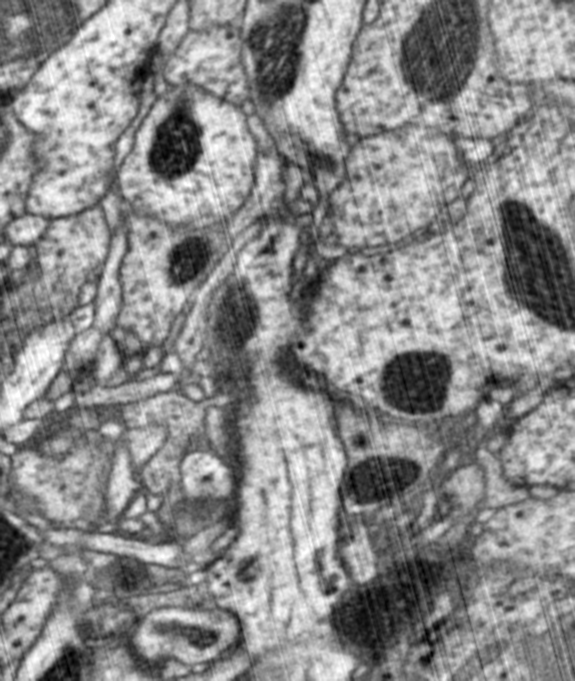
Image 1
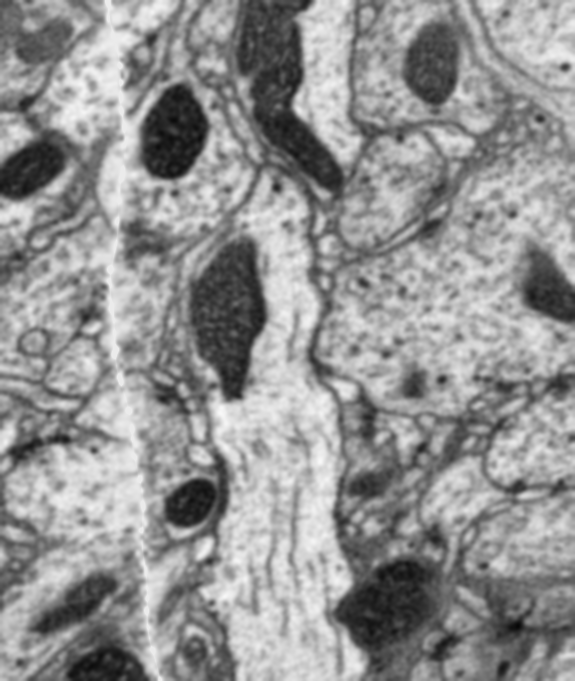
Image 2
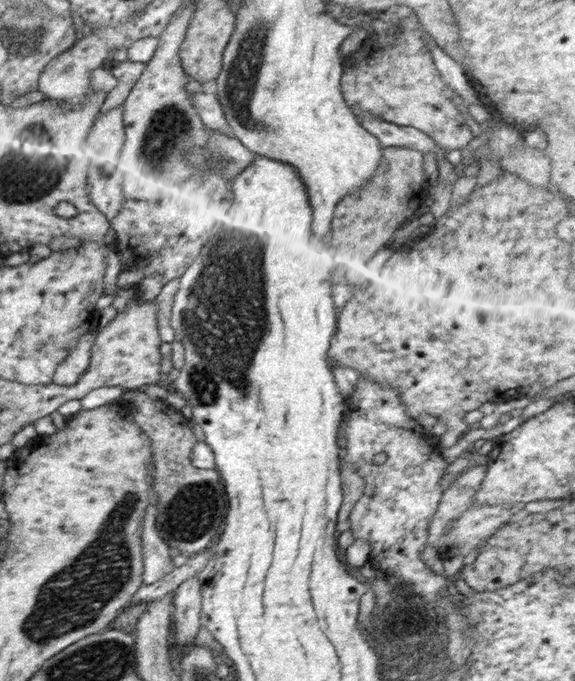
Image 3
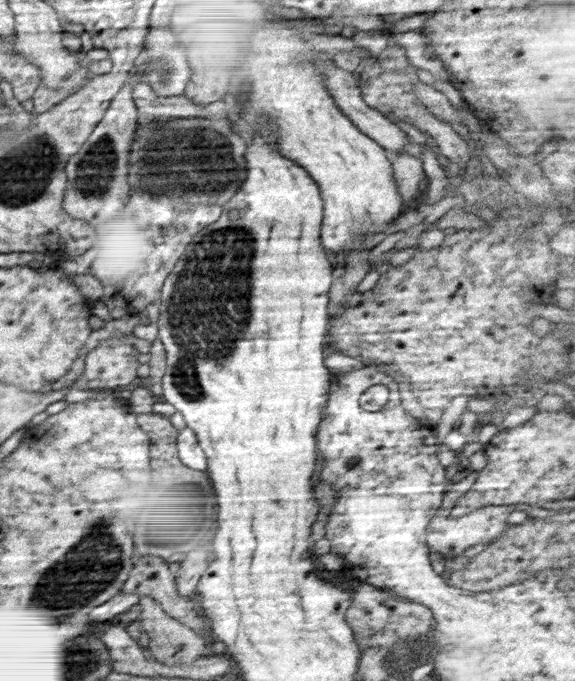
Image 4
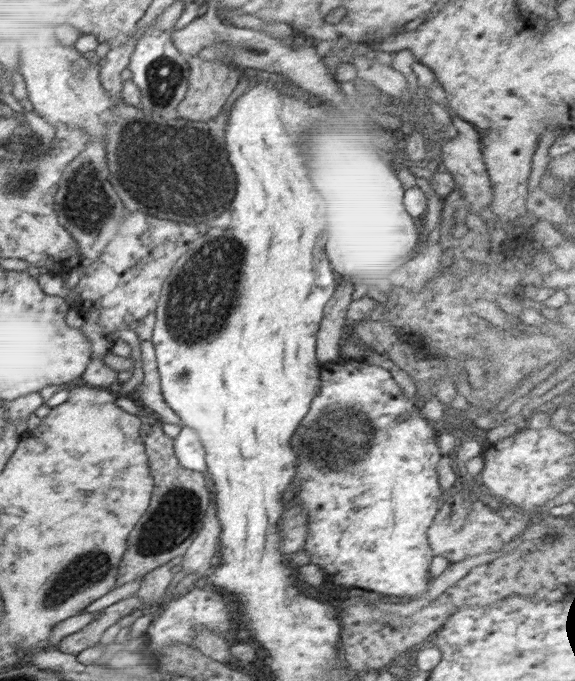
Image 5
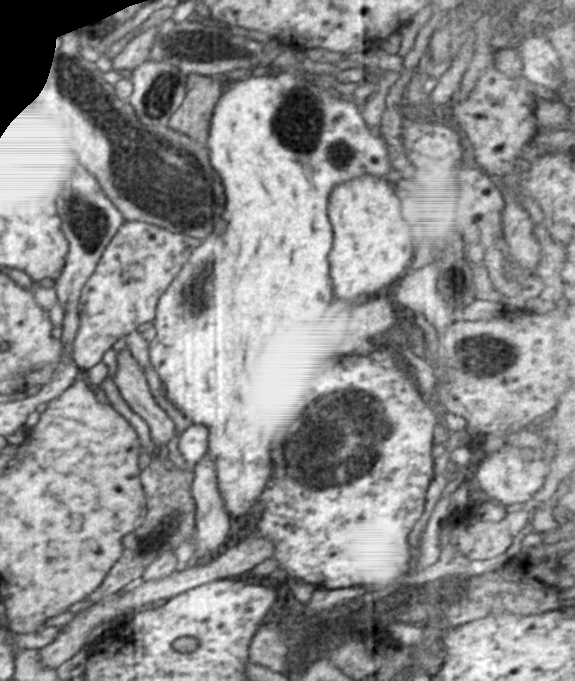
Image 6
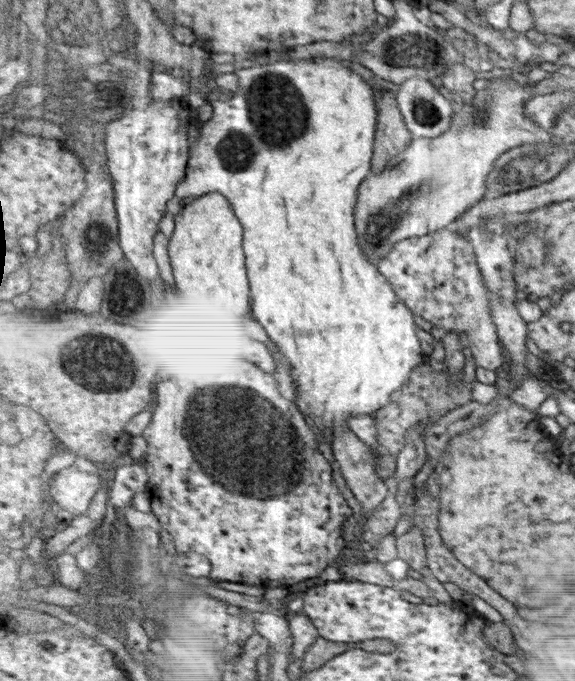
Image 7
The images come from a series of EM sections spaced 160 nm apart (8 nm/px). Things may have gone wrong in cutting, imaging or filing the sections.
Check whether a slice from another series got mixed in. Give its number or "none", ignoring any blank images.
none

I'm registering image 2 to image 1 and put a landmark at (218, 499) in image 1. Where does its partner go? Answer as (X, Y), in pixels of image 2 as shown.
(218, 492)

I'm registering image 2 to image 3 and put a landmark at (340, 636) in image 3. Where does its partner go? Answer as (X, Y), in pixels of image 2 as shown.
(333, 627)

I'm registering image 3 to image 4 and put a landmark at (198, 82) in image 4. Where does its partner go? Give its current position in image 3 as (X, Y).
(191, 80)

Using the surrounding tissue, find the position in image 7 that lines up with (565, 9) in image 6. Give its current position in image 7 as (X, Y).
(9, 9)

